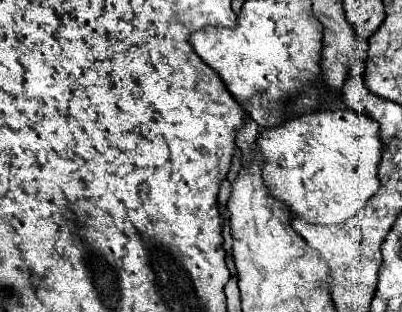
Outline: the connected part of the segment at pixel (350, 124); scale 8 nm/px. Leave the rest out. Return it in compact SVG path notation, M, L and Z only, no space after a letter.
M324 109L300 117L292 117L278 127L264 129L256 141L264 153L264 181L270 193L284 201L294 217L314 225L334 225L358 213L366 201L378 191L378 163L382 157L380 127L374 119L352 109Z

